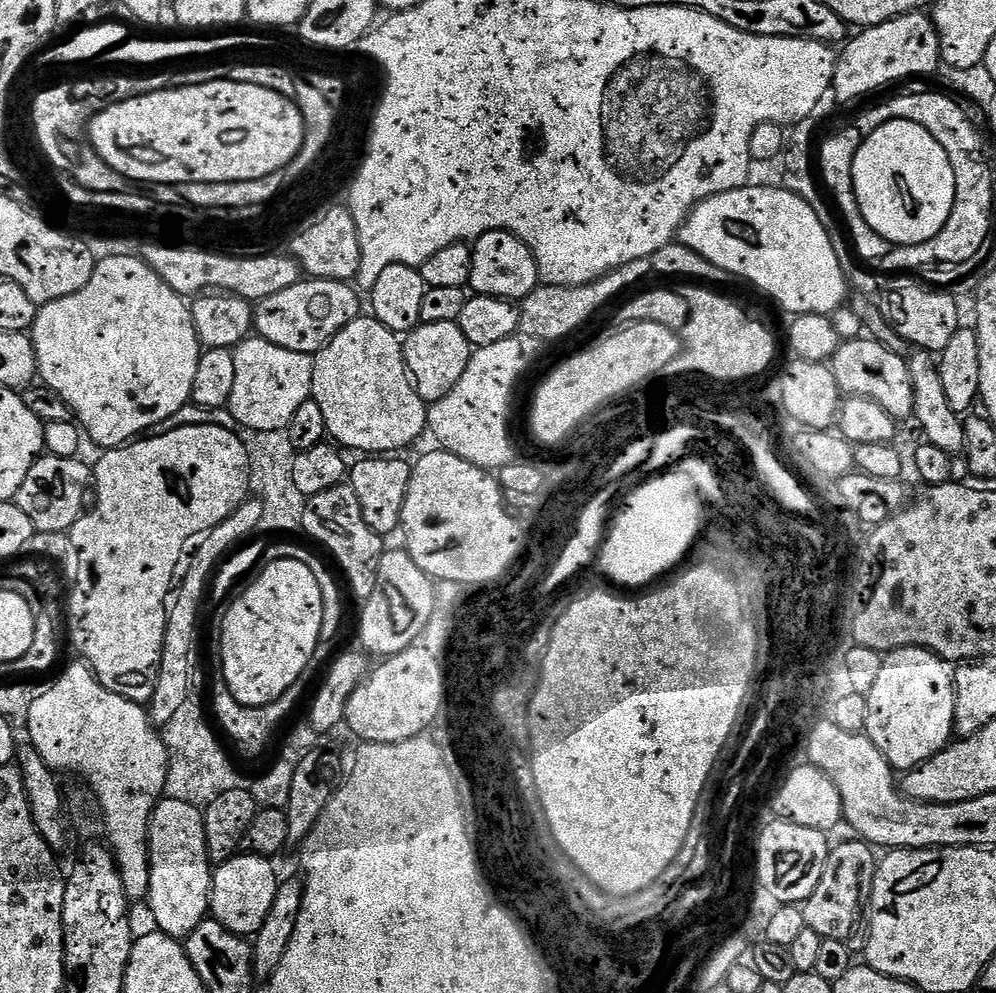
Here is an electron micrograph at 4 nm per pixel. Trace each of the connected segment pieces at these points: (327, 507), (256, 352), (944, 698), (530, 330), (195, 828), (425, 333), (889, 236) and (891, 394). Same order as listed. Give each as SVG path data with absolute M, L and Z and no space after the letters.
M351 483L330 486L330 490L322 490L322 494L307 497L303 531L309 532L340 563L353 594L358 598L357 601L369 600L378 582L378 562L386 551L386 540L374 530L370 530L370 526L366 526L358 494L354 494Z
M249 338L234 349L234 394L230 394L227 411L249 432L285 431L302 402L312 395L312 361L306 352L286 350L259 338Z
M900 648L884 656L884 665L868 697L866 735L896 770L911 770L948 747L956 723L954 668L927 648Z
M647 259L630 262L589 284L569 286L566 284L541 283L519 305L520 332L538 342L560 340L563 336L578 331L595 312L602 311L615 296L622 295L627 288L634 287L639 280L644 280L647 276L651 277L652 275L652 261Z
M161 799L152 812L148 850L152 869L146 905L152 911L153 925L167 936L186 938L209 915L212 902L214 865L206 850L203 811L186 802Z
M430 322L421 324L413 332L407 333L404 345L404 361L408 367L408 374L416 385L416 393L421 396L425 404L431 406L454 390L466 374L466 366L473 354L472 343L462 334L457 322Z
M891 120L886 126L878 126L874 134L864 137L852 163L852 191L862 210L862 218L866 218L874 231L893 246L917 244L934 238L934 234L946 226L946 218L950 218L950 210L956 201L954 170L950 158L946 158L946 150L938 146L925 128L909 120Z
M861 338L846 340L832 356L830 367L838 382L841 393L848 396L870 398L886 410L898 422L911 417L914 413L914 386L910 378L907 359L896 352L891 352L884 344L876 340Z

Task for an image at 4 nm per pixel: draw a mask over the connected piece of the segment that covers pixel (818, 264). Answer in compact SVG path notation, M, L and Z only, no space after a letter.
M752 187L735 188L703 200L684 222L683 244L702 254L702 258L714 262L714 266L718 266L729 277L741 276L742 279L749 280L754 287L773 296L791 314L831 317L832 313L845 307L847 300L844 299L850 293L850 285L838 262L838 254L834 254L834 246L830 242L830 234L826 234L826 226L818 222L818 214L814 214L810 205L787 187Z

